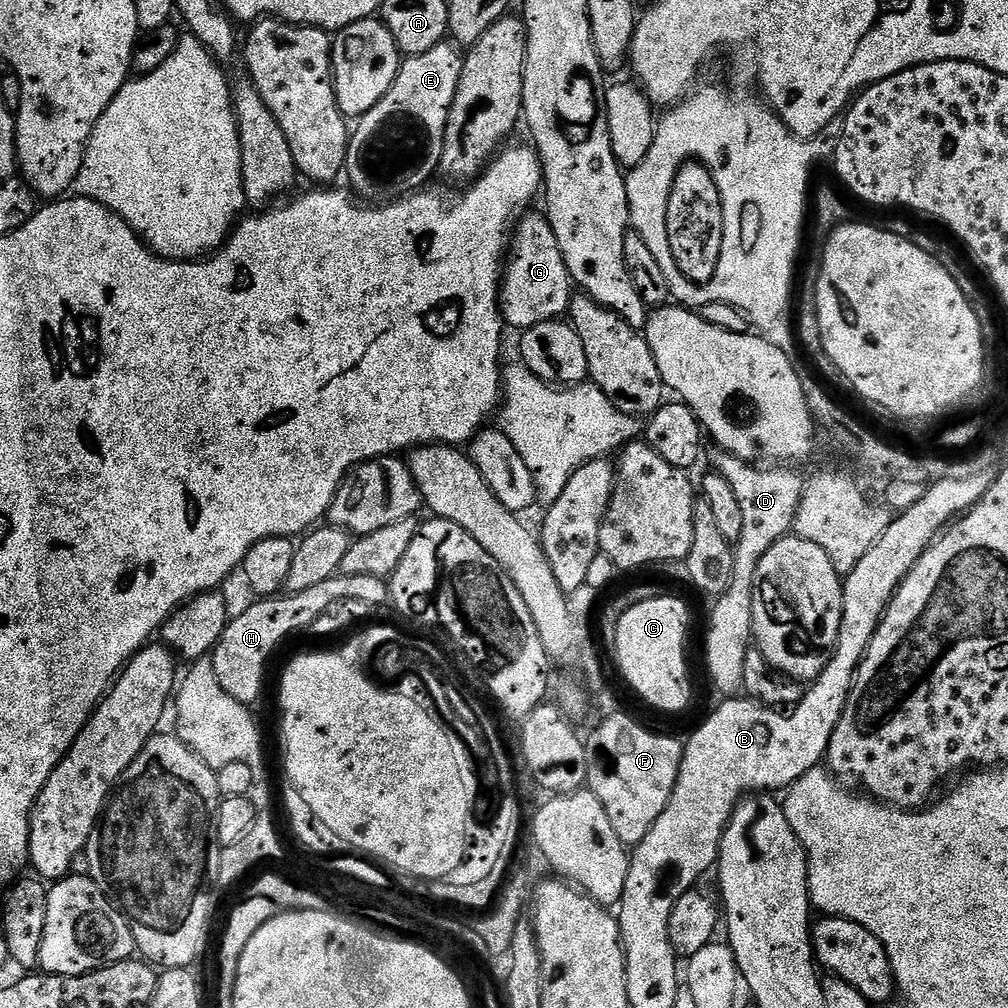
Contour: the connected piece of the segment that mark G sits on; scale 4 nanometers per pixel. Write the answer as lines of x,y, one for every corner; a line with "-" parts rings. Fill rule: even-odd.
525,211
515,221
502,273
500,315
509,329
523,330
561,319
571,306
574,295
572,275
562,258
562,250
558,250
558,238
548,217
532,211

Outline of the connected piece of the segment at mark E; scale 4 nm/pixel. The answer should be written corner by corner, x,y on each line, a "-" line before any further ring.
442,42
426,50
426,54
407,57
390,90
365,116
359,117
360,125
351,129
348,138
344,172
352,183
351,191
361,201
372,206
391,204
421,191
427,185
424,183
439,173
446,122
464,58
465,53
452,42

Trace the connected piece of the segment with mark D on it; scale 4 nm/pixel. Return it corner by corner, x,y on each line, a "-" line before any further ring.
717,455
715,471
730,482
742,510
742,538
734,545
734,578
732,584
715,601
712,617
708,620
708,672
712,675
712,684
721,692
721,697
732,698
741,691
744,682
744,663
750,645
753,643
752,623
754,622
754,578
758,570
758,562
762,562
762,554
774,546
774,542
783,540
793,531
793,524
798,514
799,504
803,498
806,485
805,477
800,477
792,466
757,466
747,460
739,460
737,456

